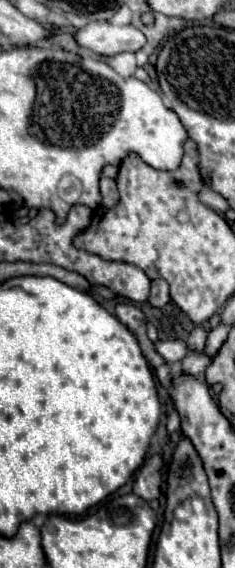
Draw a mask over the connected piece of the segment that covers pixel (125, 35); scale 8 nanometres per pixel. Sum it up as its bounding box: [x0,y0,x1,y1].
[75,22,145,56]

